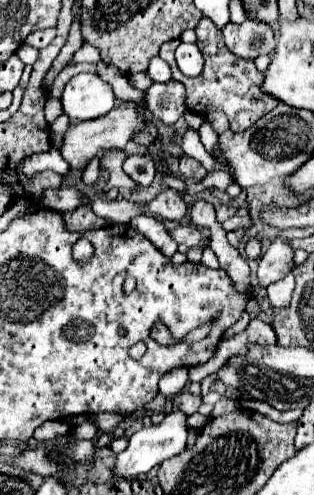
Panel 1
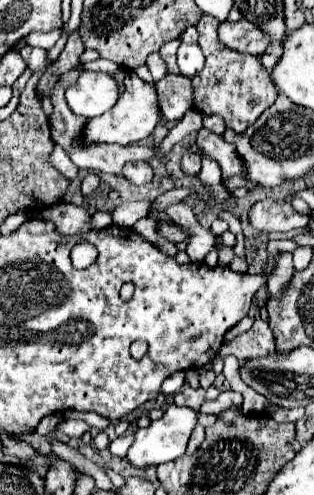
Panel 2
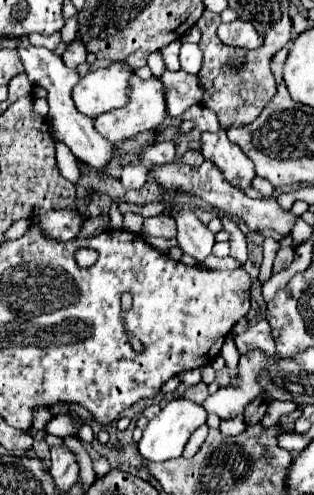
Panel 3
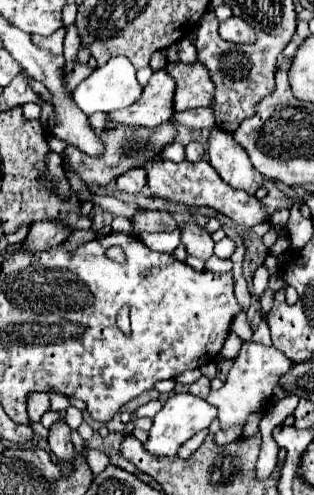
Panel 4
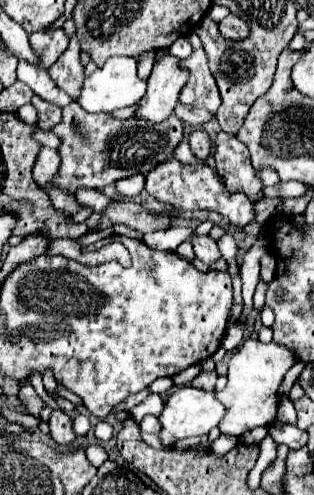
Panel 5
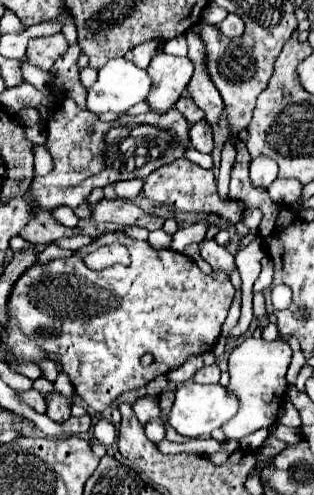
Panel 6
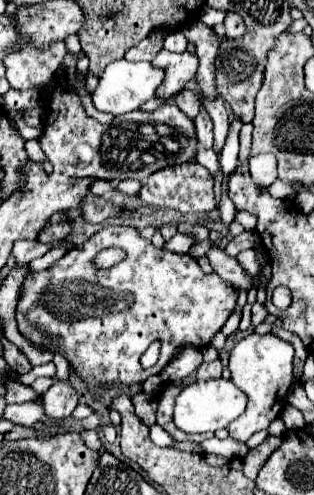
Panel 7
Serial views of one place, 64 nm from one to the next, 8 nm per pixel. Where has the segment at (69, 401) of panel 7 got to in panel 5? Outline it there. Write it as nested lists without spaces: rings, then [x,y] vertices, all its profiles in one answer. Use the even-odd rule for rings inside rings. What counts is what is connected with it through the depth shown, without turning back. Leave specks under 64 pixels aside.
[[[54,410],[48,426],[50,426],[50,438],[58,446],[72,446],[74,444],[76,434],[74,434],[74,428],[72,428],[72,420],[70,420],[70,416],[66,412]]]

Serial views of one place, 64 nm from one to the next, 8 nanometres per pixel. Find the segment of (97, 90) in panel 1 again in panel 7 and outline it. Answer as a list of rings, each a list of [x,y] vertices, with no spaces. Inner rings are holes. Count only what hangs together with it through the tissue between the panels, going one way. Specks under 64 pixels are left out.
[[[124,58],[116,60],[116,62],[112,62],[104,68],[96,90],[90,94],[92,104],[94,104],[96,110],[110,112],[114,116],[138,110],[140,104],[154,98],[154,92],[162,84],[162,78],[164,78],[164,70],[154,68],[150,62],[128,62]]]

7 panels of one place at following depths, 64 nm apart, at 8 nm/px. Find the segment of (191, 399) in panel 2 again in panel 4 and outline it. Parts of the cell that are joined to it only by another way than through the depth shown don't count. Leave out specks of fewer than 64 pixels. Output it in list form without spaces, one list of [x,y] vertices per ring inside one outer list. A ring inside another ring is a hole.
[[[202,376],[200,380],[196,380],[194,384],[190,384],[190,394],[196,394],[200,398],[206,398],[210,394],[210,380],[206,376]]]

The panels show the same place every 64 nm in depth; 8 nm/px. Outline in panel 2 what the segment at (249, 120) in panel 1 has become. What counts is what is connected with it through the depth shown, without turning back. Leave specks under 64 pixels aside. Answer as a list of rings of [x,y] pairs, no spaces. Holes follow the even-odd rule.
[[[204,14],[197,24],[198,46],[206,56],[206,66],[198,76],[191,77],[194,90],[194,110],[202,114],[218,114],[226,120],[226,126],[234,132],[244,132],[256,118],[274,104],[278,92],[272,88],[270,72],[262,68],[260,56],[248,56],[240,52],[232,52],[224,48],[216,36],[216,28],[220,22],[214,17]],[[170,40],[160,48],[160,56],[166,60],[168,64],[168,72],[170,74],[180,74],[180,69],[177,64],[176,53],[180,46],[180,40]]]

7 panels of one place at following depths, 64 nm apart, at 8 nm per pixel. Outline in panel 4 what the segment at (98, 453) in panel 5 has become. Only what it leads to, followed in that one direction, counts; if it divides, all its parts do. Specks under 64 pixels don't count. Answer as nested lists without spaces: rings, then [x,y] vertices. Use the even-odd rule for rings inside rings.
[[[91,449],[86,452],[87,462],[96,476],[110,464],[108,456],[101,450]]]

